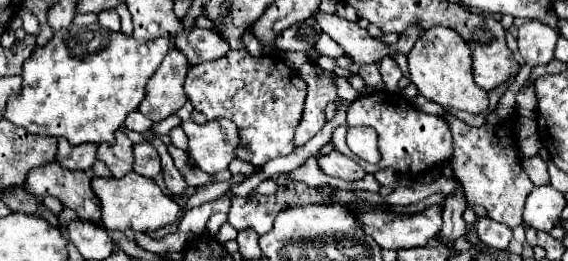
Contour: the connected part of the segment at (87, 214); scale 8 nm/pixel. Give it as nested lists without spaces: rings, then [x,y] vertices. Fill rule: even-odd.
[[[54,161],[50,165],[30,169],[30,173],[26,177],[26,183],[24,183],[24,191],[34,195],[34,197],[46,197],[46,193],[48,193],[48,195],[56,197],[64,207],[72,209],[82,221],[98,223],[100,221],[100,209],[98,209],[98,197],[94,197],[94,193],[90,189],[90,179],[92,177],[112,177],[112,175],[102,161],[96,161],[92,165],[92,169],[88,169],[88,171],[68,171],[68,169],[62,169]]]

